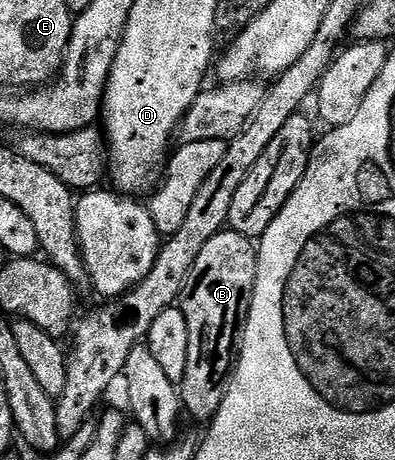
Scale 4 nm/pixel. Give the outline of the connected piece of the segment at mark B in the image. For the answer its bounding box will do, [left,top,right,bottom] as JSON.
[180,231,258,423]

